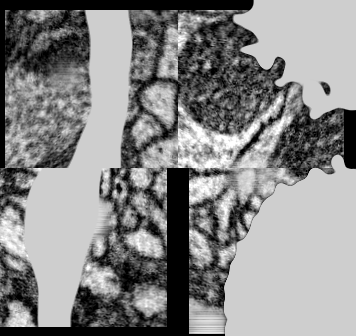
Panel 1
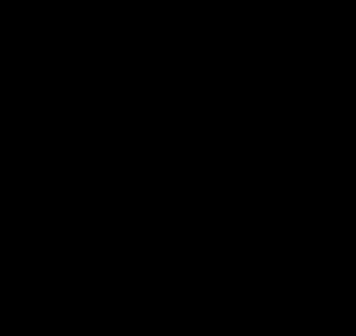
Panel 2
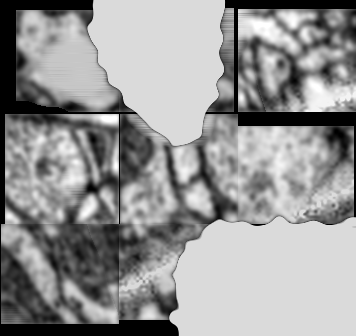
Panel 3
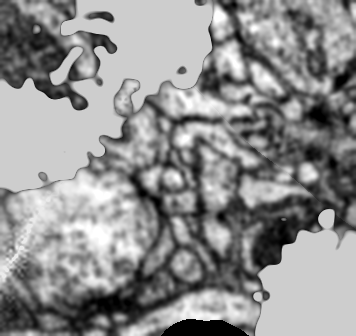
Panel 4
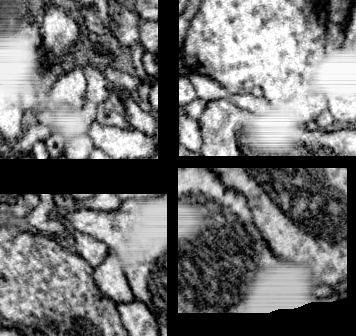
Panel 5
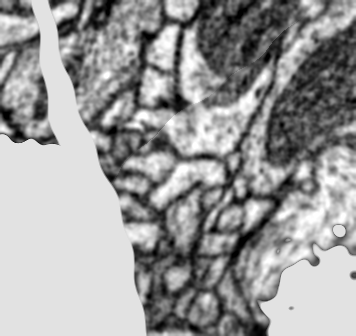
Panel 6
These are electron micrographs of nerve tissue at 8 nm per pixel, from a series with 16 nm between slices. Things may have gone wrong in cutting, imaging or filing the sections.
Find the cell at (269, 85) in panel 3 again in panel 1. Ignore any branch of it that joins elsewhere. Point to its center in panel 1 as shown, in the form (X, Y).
(201, 219)

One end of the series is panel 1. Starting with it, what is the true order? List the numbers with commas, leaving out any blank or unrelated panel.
1, 5, 3, 6, 4

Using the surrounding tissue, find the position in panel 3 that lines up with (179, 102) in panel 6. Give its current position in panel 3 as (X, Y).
(178, 214)

